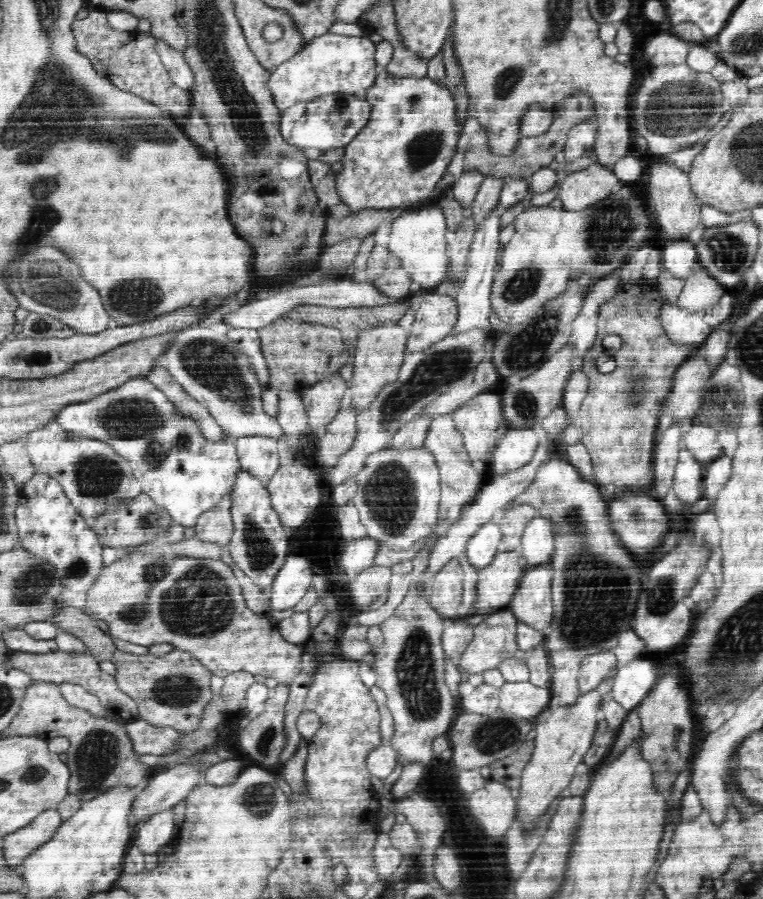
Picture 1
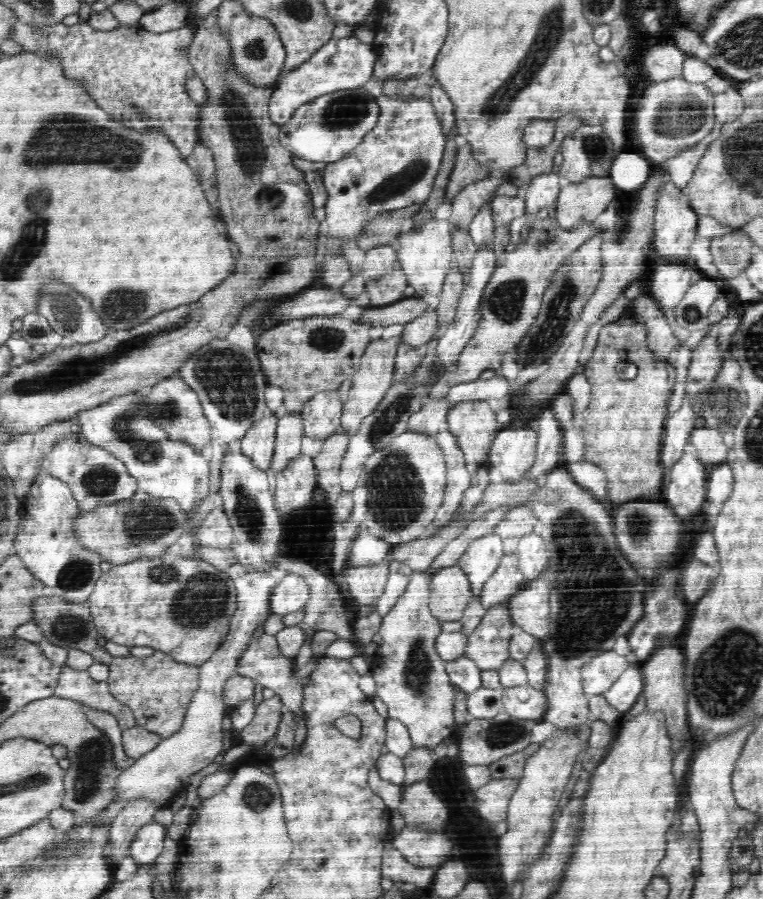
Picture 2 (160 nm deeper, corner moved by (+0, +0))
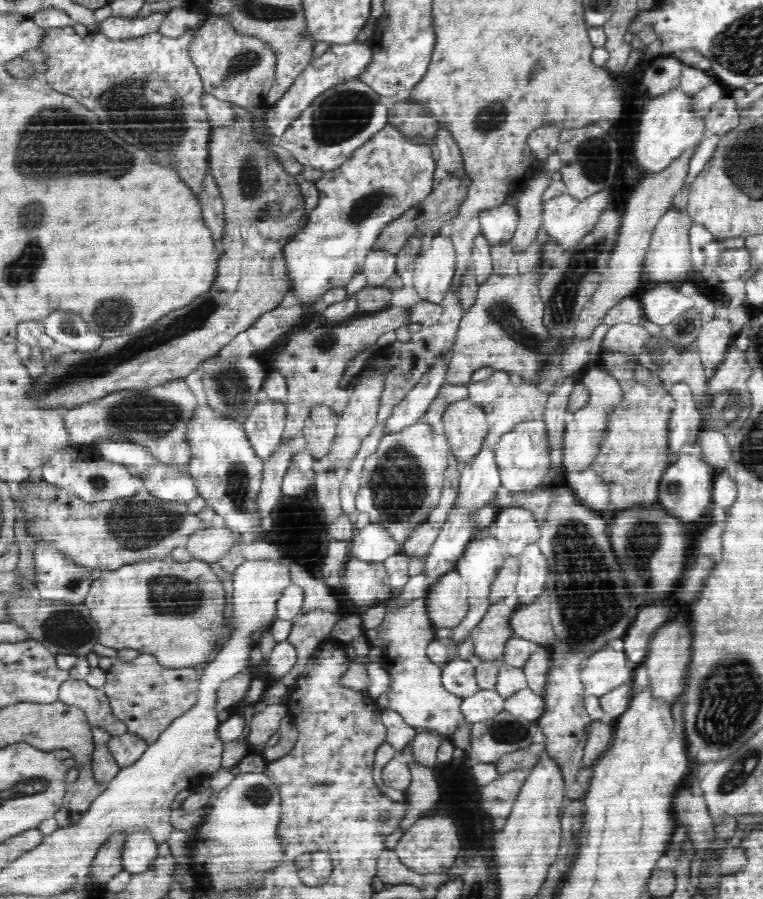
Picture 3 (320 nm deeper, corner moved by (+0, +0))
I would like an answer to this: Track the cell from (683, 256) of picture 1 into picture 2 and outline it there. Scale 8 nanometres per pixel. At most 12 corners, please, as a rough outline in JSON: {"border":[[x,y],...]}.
{"border":[[680,260],[651,268],[649,296],[675,310],[690,288],[692,268]]}

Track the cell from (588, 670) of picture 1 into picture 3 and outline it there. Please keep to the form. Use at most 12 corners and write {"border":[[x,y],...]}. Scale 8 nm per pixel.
{"border":[[604,648],[580,672],[585,694],[601,697],[631,681],[625,651]]}

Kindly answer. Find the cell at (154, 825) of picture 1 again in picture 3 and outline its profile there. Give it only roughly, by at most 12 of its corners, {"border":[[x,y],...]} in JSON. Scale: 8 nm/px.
{"border":[[150,832],[124,841],[121,861],[130,874],[146,872],[159,855]]}

